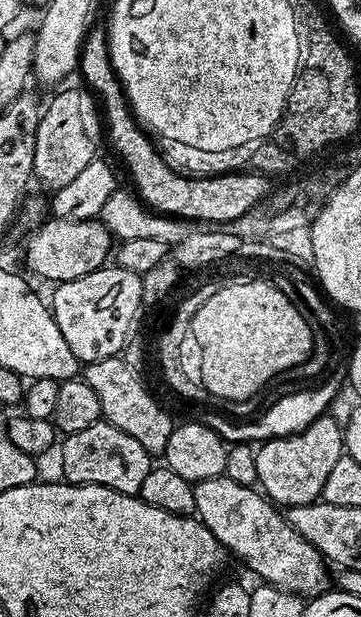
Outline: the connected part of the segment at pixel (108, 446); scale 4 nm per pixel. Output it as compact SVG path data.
M106 421L89 425L89 429L81 429L81 433L68 435L62 443L58 448L59 463L63 466L62 478L68 483L101 485L122 495L138 495L153 466L153 456L141 441Z

